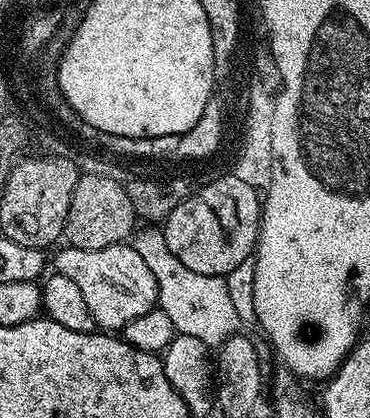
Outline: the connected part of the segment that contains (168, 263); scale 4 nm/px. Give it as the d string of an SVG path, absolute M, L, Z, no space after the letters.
M159 227L142 228L135 233L134 247L138 254L142 254L146 266L150 266L160 288L158 307L170 314L170 322L174 322L177 333L193 335L209 346L225 344L230 337L237 335L241 331L240 312L236 309L232 288L227 284L229 281L222 276L194 274L194 270L182 266L182 262L170 254L170 246L166 246L166 238Z

